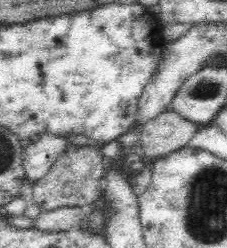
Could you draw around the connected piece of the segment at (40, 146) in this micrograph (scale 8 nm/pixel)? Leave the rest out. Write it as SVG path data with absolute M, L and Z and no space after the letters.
M49 133L39 136L39 140L29 145L22 153L26 179L32 182L41 179L57 157L70 146L73 146L73 143L67 137L56 137Z

